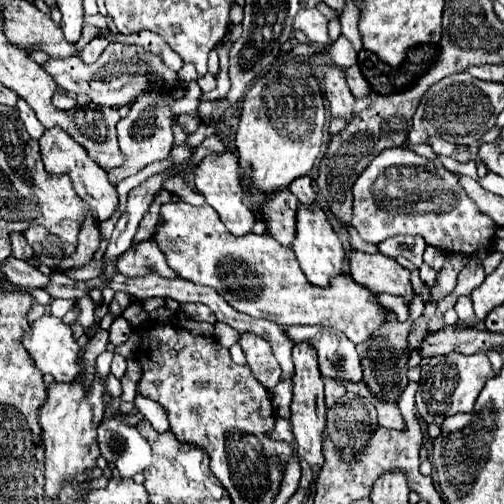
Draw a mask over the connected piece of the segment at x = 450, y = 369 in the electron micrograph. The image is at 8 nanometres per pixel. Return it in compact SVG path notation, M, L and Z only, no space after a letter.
M479 352L479 354L445 354L445 356L433 356L429 358L427 364L421 366L421 380L419 380L419 390L415 396L415 408L419 416L425 422L435 422L441 424L445 416L453 416L457 412L469 412L485 386L489 378L493 378L495 372L491 368L489 358Z

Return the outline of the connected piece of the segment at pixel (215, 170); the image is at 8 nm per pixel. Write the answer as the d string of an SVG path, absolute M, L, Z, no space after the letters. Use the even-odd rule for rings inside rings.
M223 152L219 156L205 156L205 160L201 160L195 166L195 186L205 196L207 204L213 206L215 212L221 216L223 224L227 226L227 230L231 234L243 236L243 234L251 232L251 228L255 224L255 216L241 202L243 192L239 186L239 164L237 164L237 156L233 152Z

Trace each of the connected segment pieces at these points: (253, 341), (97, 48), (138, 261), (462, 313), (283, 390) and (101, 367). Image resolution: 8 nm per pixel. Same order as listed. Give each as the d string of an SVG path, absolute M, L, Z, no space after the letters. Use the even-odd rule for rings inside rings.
M241 334L239 344L245 350L247 364L251 366L255 378L267 390L271 390L281 378L281 366L279 366L279 362L273 356L271 346L263 338L259 338L255 334Z
M103 36L93 38L93 40L83 48L83 52L81 52L79 58L81 58L85 64L93 64L93 62L101 56L101 52L105 50L107 44L109 44L109 42L107 42L107 38L103 38Z
M143 240L137 242L129 248L129 252L125 252L125 256L121 256L121 260L117 260L117 270L123 276L145 276L145 274L157 274L161 278L177 278L177 272L173 272L173 268L169 268L165 254L157 248L155 240Z
M459 296L453 308L455 308L455 312L457 312L457 316L459 316L459 320L461 320L461 322L469 324L471 328L481 328L481 330L487 330L487 328L485 328L485 324L483 324L483 322L479 322L479 320L475 318L473 304L471 304L471 298L469 298L469 296Z
M293 376L281 380L281 382L271 390L271 402L273 402L273 408L275 408L275 414L277 414L277 416L289 418L291 396L293 396Z
M103 352L103 354L97 358L97 372L101 374L101 378L103 378L103 380L105 380L105 376L109 374L111 358L113 358L113 352Z

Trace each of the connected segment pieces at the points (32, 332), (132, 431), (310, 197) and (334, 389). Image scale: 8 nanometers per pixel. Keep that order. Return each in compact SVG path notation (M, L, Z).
M43 314L39 320L31 322L29 330L25 330L23 344L25 344L27 352L33 356L35 364L41 372L51 374L59 382L71 382L77 378L79 366L75 364L75 358L79 352L79 344L73 340L71 326L63 324L61 318L55 318L53 314Z
M115 414L113 420L101 422L97 440L101 456L107 462L113 462L123 478L131 478L151 464L151 448L137 428L121 422L119 416L121 414Z
M299 176L289 184L289 190L299 198L301 204L313 204L315 202L315 192L311 188L311 178L309 176Z
M326 378L323 381L325 404L327 408L331 408L331 406L345 394L346 389L342 383L337 382L336 380Z

